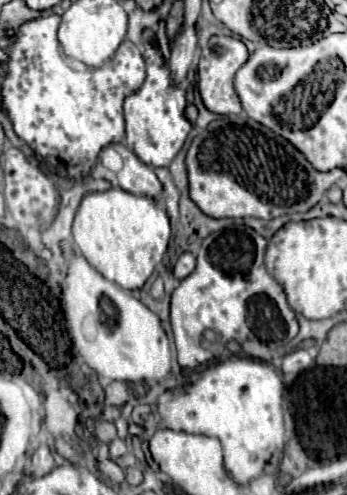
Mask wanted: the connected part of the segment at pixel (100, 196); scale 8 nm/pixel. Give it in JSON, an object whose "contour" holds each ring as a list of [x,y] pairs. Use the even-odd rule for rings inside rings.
{"contour":[[[122,188],[84,194],[74,224],[72,238],[82,256],[106,280],[126,288],[142,288],[154,268],[162,262],[170,242],[170,218],[156,198],[136,196]]]}

